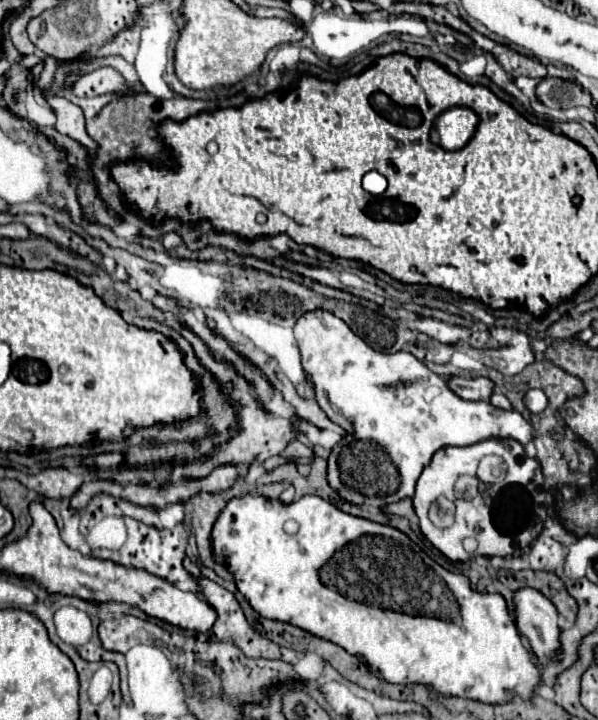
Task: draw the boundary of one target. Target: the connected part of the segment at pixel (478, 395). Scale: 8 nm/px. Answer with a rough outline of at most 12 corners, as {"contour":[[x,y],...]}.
{"contour":[[449,377],[449,389],[467,401],[489,399],[487,377]]}

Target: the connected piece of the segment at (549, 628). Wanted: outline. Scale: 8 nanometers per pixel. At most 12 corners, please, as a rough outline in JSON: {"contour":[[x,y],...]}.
{"contour":[[533,587],[515,591],[515,625],[535,655],[553,657],[553,603]]}

